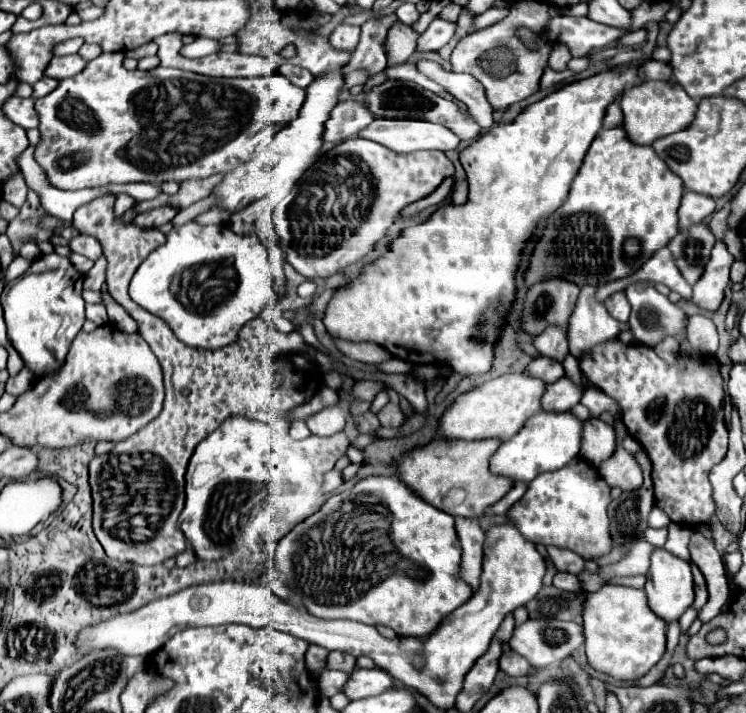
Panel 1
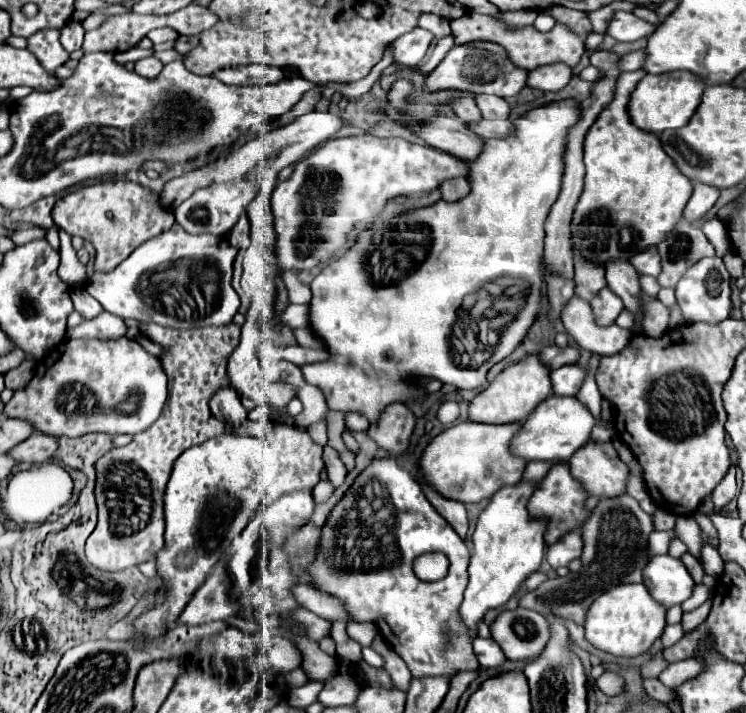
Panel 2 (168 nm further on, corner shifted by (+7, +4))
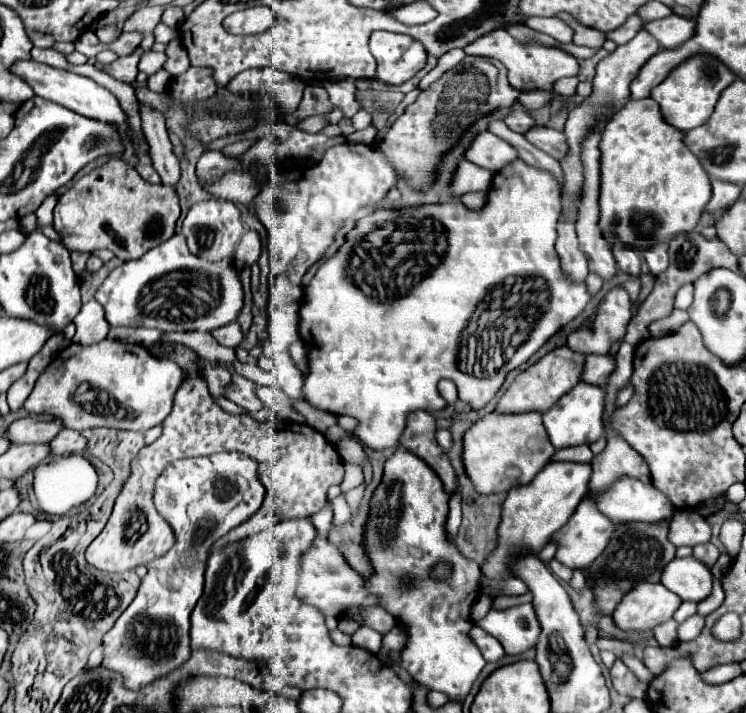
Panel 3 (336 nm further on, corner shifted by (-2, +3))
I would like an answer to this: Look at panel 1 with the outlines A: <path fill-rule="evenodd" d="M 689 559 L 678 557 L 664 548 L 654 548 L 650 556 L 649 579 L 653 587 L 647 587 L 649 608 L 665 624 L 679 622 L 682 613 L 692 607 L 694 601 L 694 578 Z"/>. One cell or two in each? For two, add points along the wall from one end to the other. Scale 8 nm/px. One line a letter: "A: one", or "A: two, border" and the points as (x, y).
A: one

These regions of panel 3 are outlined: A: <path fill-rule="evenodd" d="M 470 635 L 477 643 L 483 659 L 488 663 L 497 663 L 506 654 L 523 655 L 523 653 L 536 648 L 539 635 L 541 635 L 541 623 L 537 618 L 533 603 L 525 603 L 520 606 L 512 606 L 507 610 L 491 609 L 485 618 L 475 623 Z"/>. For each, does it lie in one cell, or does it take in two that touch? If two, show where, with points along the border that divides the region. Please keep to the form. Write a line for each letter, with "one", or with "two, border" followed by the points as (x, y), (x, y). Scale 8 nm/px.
A: two, border (475, 623), (490, 633), (506, 653)

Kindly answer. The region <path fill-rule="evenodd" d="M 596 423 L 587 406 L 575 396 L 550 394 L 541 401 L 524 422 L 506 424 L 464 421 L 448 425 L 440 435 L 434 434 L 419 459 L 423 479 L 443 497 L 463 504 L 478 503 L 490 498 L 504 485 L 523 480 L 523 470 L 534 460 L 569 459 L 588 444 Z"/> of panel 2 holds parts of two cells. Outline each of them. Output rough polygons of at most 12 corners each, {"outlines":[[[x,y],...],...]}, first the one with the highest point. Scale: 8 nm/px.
{"outlines":[[[550,394],[515,432],[527,463],[564,460],[596,418],[577,397]],[[464,421],[434,434],[423,479],[463,504],[523,480],[523,422]]]}

